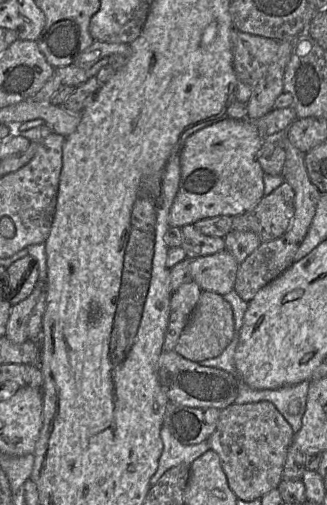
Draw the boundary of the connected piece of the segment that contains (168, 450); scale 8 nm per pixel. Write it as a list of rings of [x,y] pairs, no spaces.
[[[166,426],[161,427],[160,436],[163,442],[163,450],[158,461],[157,470],[150,479],[150,486],[153,486],[162,474],[171,467],[180,464],[191,466],[194,460],[210,449],[207,440],[193,445],[182,444]]]

